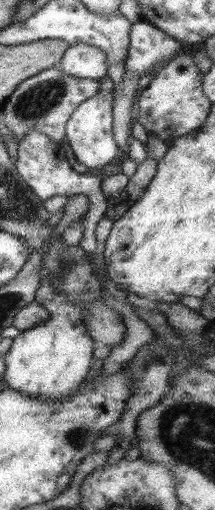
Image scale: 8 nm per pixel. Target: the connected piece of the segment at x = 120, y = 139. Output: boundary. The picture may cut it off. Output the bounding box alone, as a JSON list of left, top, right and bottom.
[98,70,139,181]

